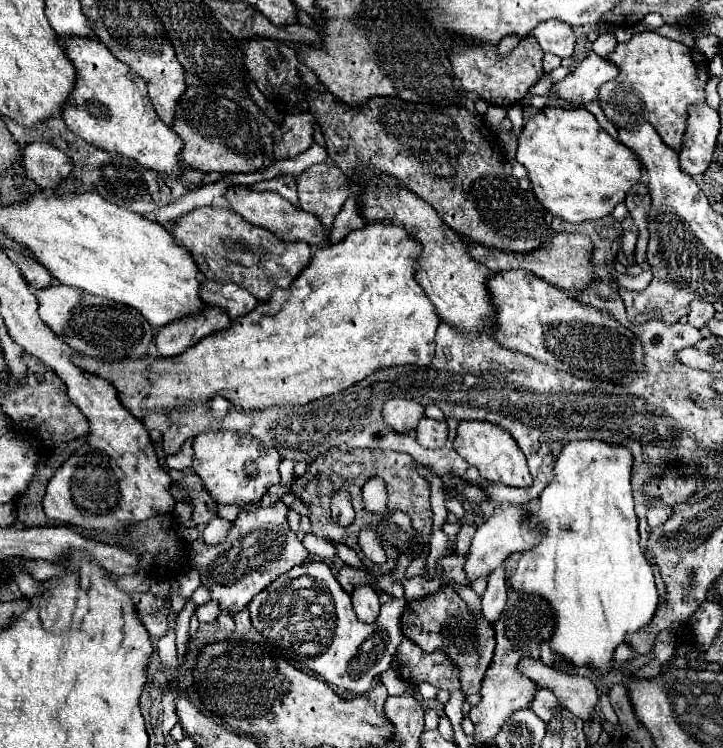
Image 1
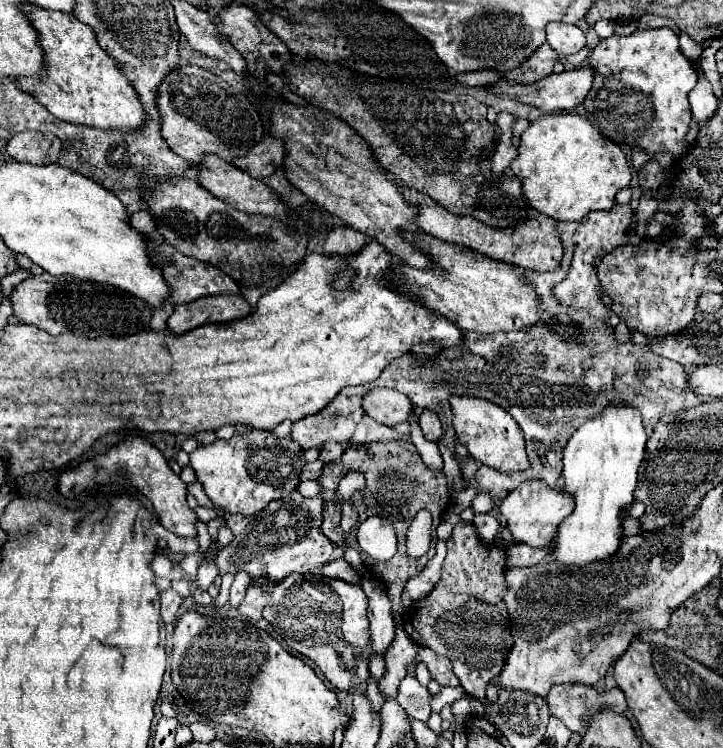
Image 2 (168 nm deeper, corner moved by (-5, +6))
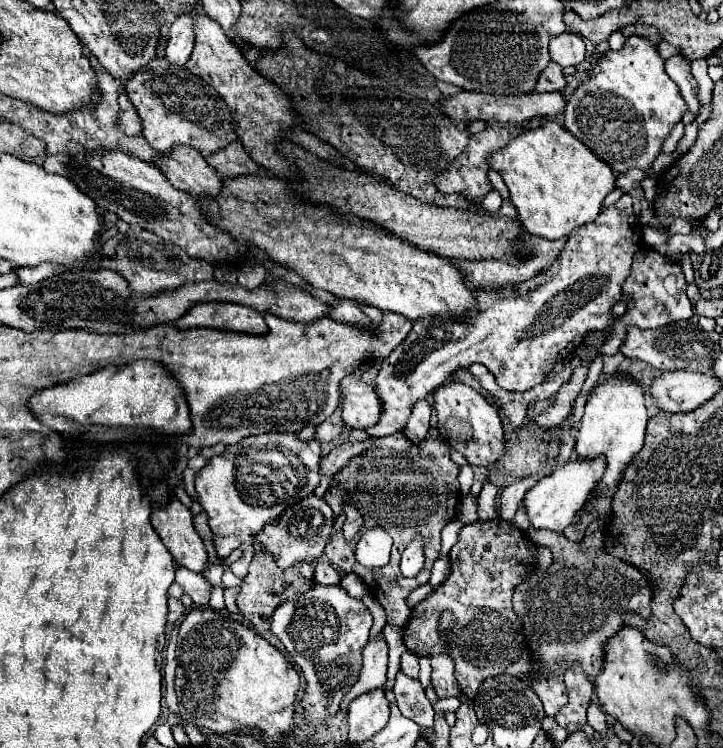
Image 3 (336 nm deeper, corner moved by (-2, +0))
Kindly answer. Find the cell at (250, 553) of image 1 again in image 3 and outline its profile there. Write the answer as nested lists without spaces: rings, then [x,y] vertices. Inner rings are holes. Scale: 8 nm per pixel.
[[[310,495],[302,501],[298,501],[296,505],[288,507],[280,515],[278,523],[266,525],[262,529],[262,533],[258,533],[256,541],[258,541],[260,549],[268,551],[270,555],[274,555],[278,559],[278,567],[288,569],[288,567],[292,567],[294,563],[300,563],[300,561],[314,563],[316,559],[320,559],[322,553],[324,553],[324,547],[328,545],[328,541],[332,539],[334,533],[336,533],[336,529],[334,529],[332,509],[328,507],[328,503],[322,497]]]

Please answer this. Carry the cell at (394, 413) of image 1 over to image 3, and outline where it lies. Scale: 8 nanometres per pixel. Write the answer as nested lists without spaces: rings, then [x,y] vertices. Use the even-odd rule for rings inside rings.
[[[354,375],[340,381],[342,389],[342,421],[352,429],[366,429],[380,417],[380,399],[376,391]]]

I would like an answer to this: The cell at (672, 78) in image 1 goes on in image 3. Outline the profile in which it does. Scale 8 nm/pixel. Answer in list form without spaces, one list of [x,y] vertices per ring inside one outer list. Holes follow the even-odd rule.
[[[628,37],[620,51],[608,51],[598,65],[590,67],[594,75],[572,93],[564,109],[564,127],[582,141],[598,159],[602,159],[614,173],[626,173],[628,169],[650,169],[652,161],[660,155],[662,143],[676,123],[688,113],[688,105],[680,95],[678,85],[666,75],[664,59],[658,55],[654,43],[644,37]]]

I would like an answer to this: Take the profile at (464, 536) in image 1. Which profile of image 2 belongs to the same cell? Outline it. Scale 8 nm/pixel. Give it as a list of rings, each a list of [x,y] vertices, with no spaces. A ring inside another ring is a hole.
[[[477,513],[475,519],[473,519],[473,525],[475,525],[475,531],[477,531],[479,539],[485,545],[491,543],[495,539],[497,531],[499,531],[499,521],[493,515],[489,515],[489,513]]]

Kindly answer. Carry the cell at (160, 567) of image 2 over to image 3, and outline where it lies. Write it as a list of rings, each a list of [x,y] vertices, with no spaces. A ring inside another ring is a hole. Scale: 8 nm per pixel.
[[[178,567],[176,569],[176,583],[180,583],[184,587],[184,593],[190,595],[196,605],[200,605],[200,607],[208,605],[212,585],[204,579],[204,575],[192,573],[192,571],[184,569],[184,567]]]

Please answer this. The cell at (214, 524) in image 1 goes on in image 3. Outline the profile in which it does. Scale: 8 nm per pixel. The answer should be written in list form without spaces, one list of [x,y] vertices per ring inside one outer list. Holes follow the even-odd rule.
[[[186,468],[183,472],[183,483],[185,490],[190,497],[197,498],[194,480],[195,480],[196,471],[191,468]]]

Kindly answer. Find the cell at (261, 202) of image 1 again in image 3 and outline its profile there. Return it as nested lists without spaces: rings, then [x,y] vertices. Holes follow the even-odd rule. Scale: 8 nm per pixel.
[[[178,145],[172,149],[170,155],[160,153],[158,161],[154,163],[176,189],[182,189],[190,195],[214,197],[222,187],[222,179],[218,177],[218,173],[214,173],[204,157],[192,147]]]

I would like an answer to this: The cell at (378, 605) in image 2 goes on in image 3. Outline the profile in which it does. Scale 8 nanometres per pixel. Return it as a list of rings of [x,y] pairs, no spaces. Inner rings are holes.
[[[378,635],[378,639],[370,639],[370,643],[362,651],[362,657],[364,657],[364,663],[362,663],[358,681],[350,687],[350,691],[346,693],[342,707],[340,707],[344,720],[347,719],[348,703],[352,699],[356,699],[362,693],[368,693],[372,689],[384,687],[384,683],[386,683],[386,669],[388,669],[388,645],[386,645],[386,641],[380,635]]]

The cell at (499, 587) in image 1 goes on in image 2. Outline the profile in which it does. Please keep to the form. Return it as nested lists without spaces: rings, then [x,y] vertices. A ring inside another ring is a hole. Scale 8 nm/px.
[[[555,539],[551,542],[551,545],[543,547],[543,549],[532,548],[525,544],[511,545],[507,549],[507,567],[531,567],[537,565],[547,551],[551,551]]]

